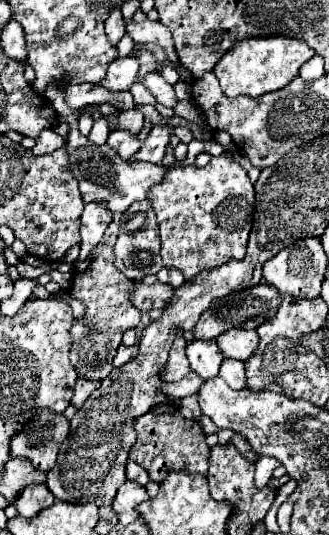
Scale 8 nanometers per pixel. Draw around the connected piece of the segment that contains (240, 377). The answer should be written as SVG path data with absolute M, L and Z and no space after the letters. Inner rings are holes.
M224 359L218 375L220 375L232 389L242 389L242 387L244 387L244 363L242 363L242 361Z

